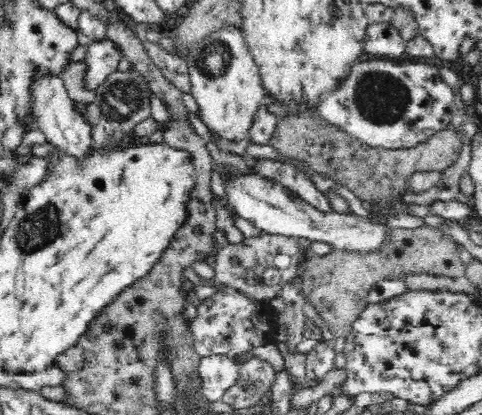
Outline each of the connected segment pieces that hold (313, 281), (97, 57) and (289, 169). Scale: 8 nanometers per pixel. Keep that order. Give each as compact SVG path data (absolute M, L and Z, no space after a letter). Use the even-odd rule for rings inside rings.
M418 227L394 229L391 241L379 254L332 251L324 257L310 254L303 260L300 292L324 320L336 337L347 336L354 322L369 307L369 292L378 281L402 279L416 275L458 278L465 276L466 266L460 259L455 241L442 229Z
M106 40L106 42L93 42L86 47L88 47L86 48L86 56L82 60L82 64L86 66L84 88L88 92L96 92L99 86L104 84L107 76L117 70L122 55L109 40Z
M251 158L250 170L255 175L276 183L282 188L296 193L300 198L315 206L318 210L331 210L327 195L314 185L308 175L298 171L294 164L274 160L274 158Z

